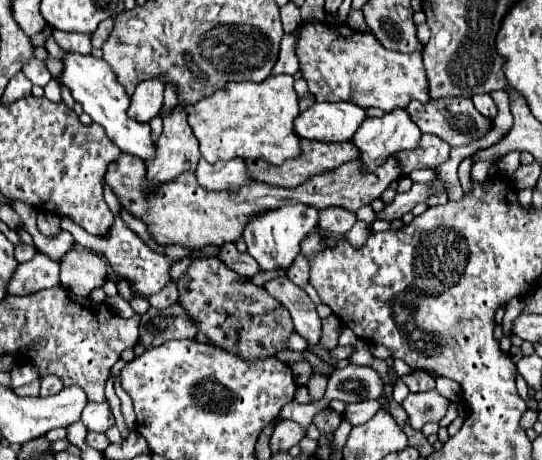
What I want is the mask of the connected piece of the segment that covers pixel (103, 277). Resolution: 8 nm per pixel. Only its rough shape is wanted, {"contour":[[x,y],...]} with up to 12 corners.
{"contour":[[87,249],[61,259],[61,285],[89,297],[107,281],[107,259]]}

